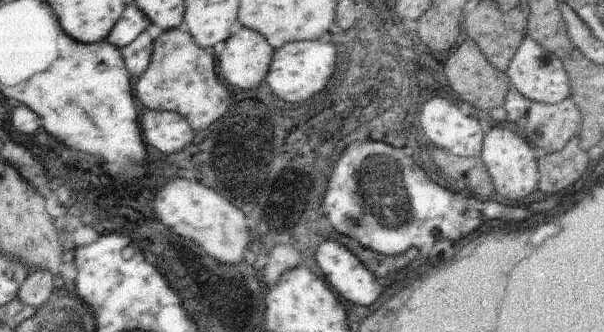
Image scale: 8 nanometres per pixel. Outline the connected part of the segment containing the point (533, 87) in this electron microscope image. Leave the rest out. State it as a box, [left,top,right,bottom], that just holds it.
[506,36,571,104]

